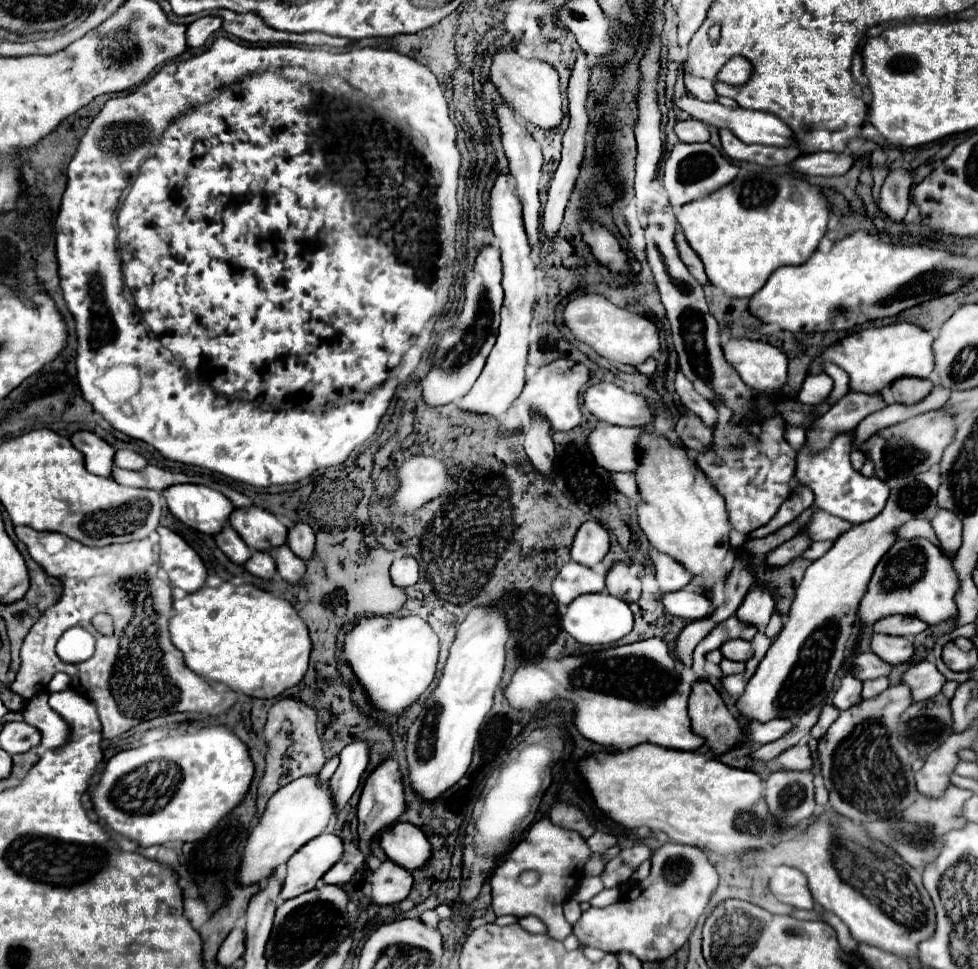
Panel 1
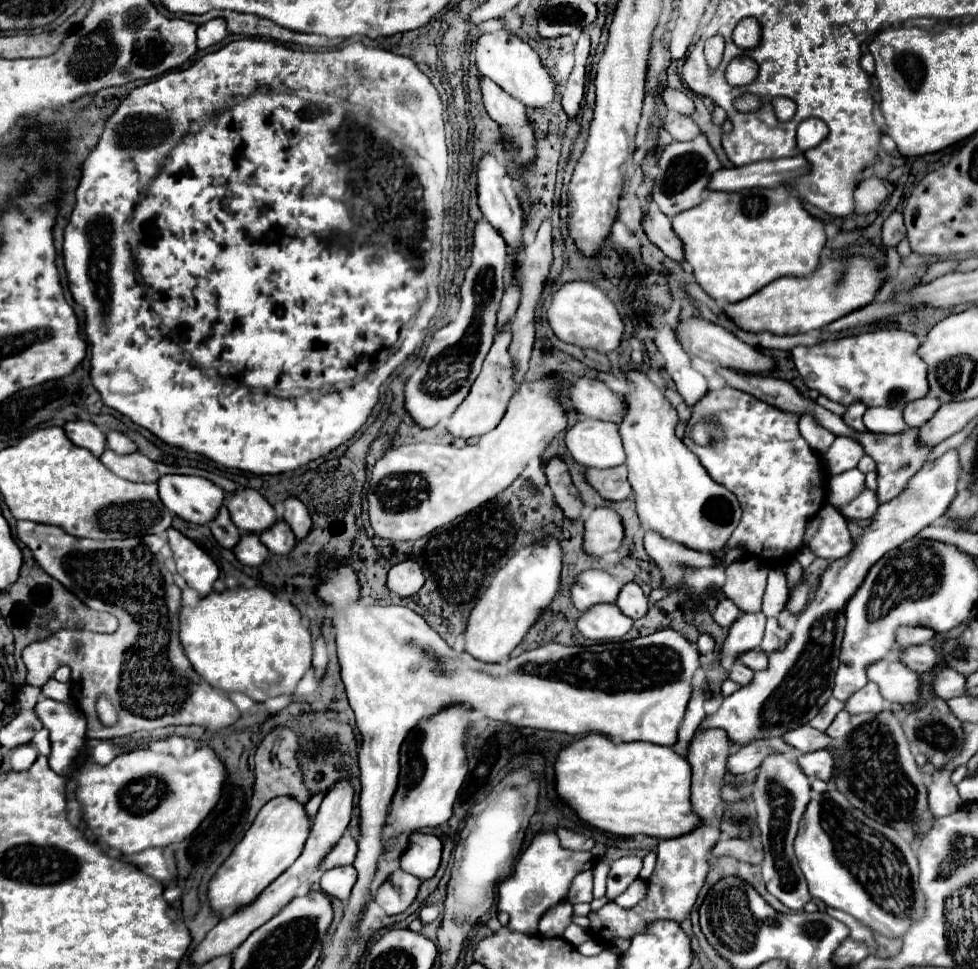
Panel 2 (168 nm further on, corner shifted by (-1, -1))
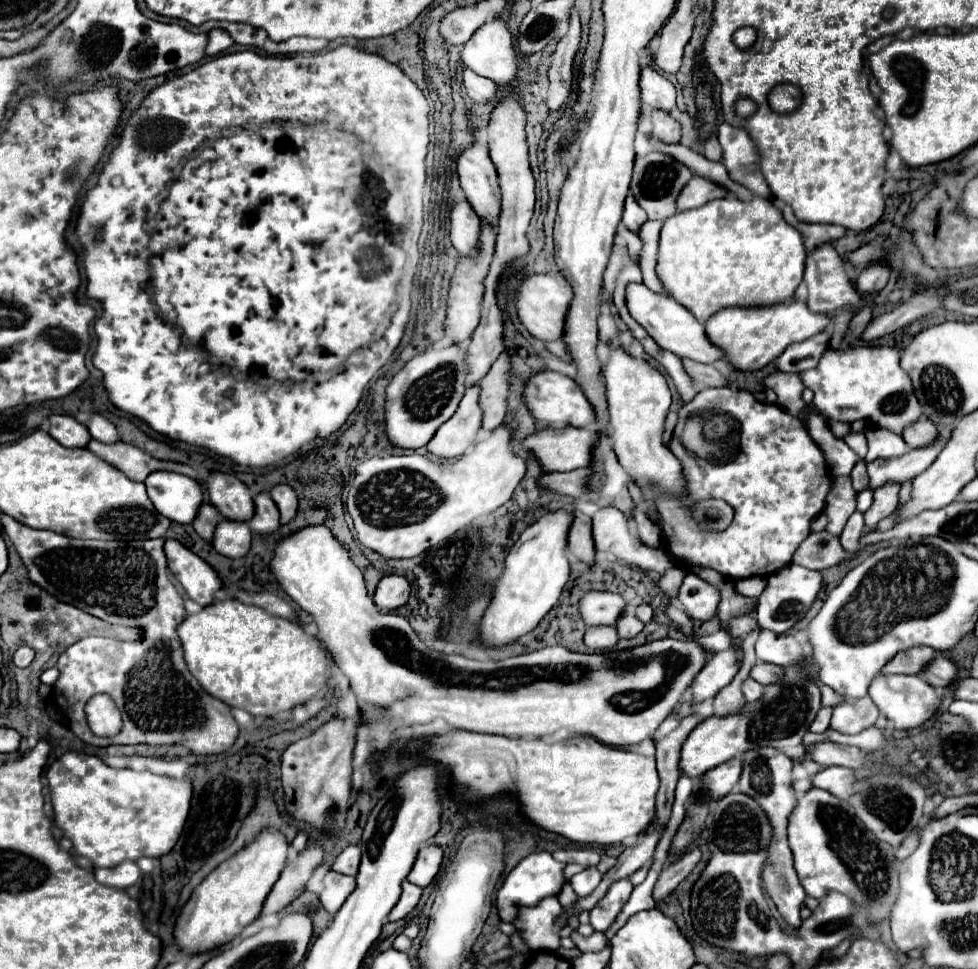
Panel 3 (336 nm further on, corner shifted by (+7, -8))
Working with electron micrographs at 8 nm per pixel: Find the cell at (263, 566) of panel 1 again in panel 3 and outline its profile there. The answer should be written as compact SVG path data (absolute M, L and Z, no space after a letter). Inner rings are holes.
M222 520L214 530L212 546L228 558L242 558L250 550L250 536L252 532L246 522Z

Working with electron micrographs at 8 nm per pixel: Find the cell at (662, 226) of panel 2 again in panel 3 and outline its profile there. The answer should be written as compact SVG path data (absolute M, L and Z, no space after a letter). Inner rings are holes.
M628 196L628 198L626 198L624 216L622 216L622 222L626 224L626 228L632 230L632 232L638 232L638 228L640 228L646 220L648 220L648 218L644 216L644 210L636 204L634 196Z

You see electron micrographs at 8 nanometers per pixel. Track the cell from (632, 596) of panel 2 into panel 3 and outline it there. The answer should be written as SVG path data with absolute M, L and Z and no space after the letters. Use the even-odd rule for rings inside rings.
M632 610L624 612L624 616L616 624L616 630L618 630L620 638L634 638L634 636L638 636L642 632L642 628L644 628L644 624L636 620Z

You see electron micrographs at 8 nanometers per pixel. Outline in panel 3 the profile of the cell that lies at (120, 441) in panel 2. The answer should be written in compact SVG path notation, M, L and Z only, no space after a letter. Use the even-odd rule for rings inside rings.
M90 414L88 418L88 432L92 434L92 438L110 444L110 440L118 440L118 432L116 426L112 422L108 422L104 416L100 414Z

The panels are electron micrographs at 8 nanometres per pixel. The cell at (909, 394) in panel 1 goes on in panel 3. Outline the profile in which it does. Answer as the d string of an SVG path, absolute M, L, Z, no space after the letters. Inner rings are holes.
M920 418L918 424L912 424L904 430L902 438L910 448L924 448L924 446L930 446L938 438L938 428L930 420Z

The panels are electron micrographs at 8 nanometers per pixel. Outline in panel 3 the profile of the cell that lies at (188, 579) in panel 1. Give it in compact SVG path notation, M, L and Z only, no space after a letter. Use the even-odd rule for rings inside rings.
M166 540L164 552L170 572L184 586L188 598L192 598L200 606L212 604L214 592L222 588L222 580L216 570L192 550L182 546L178 540Z

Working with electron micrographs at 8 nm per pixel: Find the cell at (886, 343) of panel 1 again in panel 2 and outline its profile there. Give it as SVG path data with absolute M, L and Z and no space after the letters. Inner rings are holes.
M878 329L822 341L812 347L796 345L792 357L806 387L820 391L836 403L850 405L852 401L864 401L866 407L884 405L902 409L908 401L928 393L928 365L918 357L920 345L922 341L914 333L902 329Z

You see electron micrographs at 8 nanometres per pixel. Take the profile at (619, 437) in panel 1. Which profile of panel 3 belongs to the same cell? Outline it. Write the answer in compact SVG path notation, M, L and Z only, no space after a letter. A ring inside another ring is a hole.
M544 428L526 436L522 448L534 456L542 472L568 472L572 468L590 466L596 440L598 434L586 428Z

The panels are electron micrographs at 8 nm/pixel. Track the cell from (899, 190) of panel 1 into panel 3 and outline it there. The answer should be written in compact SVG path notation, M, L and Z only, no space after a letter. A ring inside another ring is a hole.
M872 264L860 272L860 276L856 280L856 288L860 294L878 294L886 286L888 276L890 276L888 266Z

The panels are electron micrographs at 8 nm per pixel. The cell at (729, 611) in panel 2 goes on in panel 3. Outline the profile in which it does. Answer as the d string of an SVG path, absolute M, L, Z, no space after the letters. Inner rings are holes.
M738 616L738 618L730 620L730 634L734 638L744 638L746 634L750 634L756 628L758 628L758 622L754 616Z

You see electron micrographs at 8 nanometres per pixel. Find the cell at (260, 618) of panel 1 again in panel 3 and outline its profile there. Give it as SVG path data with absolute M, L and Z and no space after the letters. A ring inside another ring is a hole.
M216 600L202 612L186 616L184 624L178 628L178 636L184 646L186 664L196 680L200 680L200 686L204 686L210 696L216 696L228 706L242 708L254 716L270 718L280 712L288 712L328 688L330 658L324 644L306 634L300 624L274 616L258 606L248 606L240 600Z

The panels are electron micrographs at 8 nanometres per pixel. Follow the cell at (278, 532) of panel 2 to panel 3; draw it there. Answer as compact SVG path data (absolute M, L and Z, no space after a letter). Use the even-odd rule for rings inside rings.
M260 492L254 496L254 516L250 520L250 528L256 534L274 532L280 526L280 514L268 492Z

